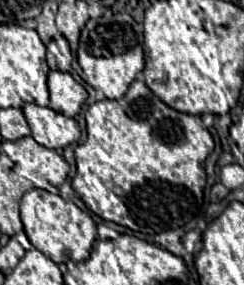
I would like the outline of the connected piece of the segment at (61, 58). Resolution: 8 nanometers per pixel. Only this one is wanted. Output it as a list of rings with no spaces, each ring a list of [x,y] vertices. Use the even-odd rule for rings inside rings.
[[[54,35],[50,41],[46,41],[46,61],[50,69],[58,69],[74,73],[72,61],[74,59],[68,41],[62,35]]]

